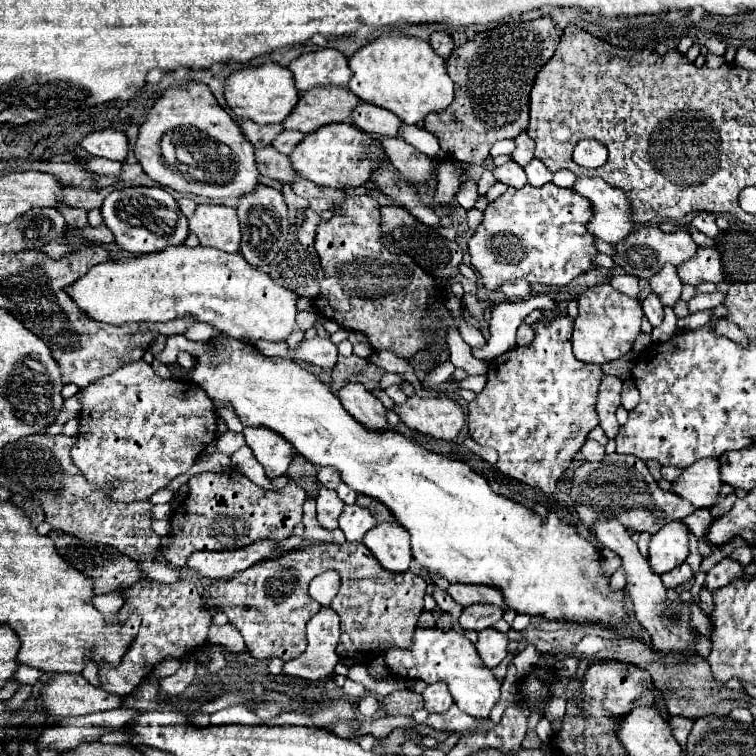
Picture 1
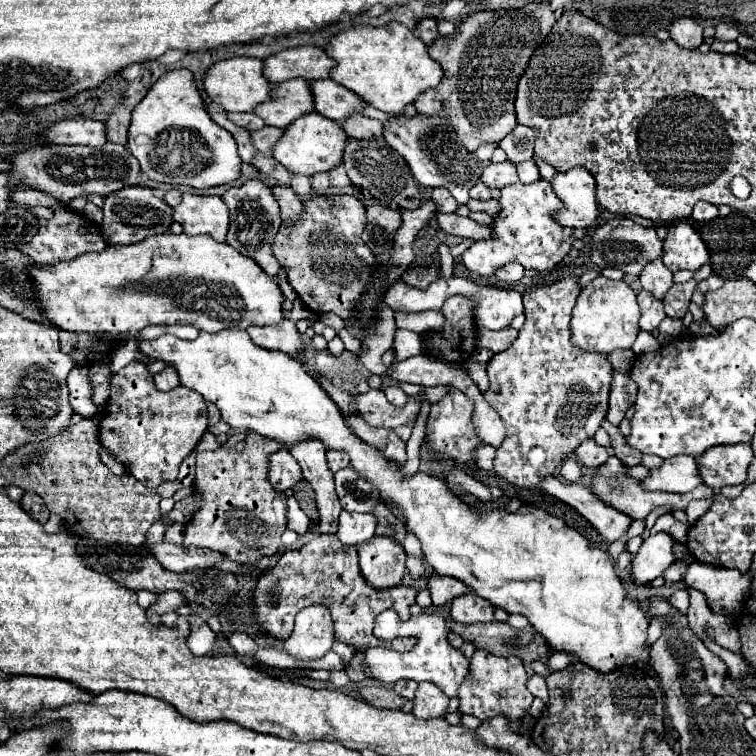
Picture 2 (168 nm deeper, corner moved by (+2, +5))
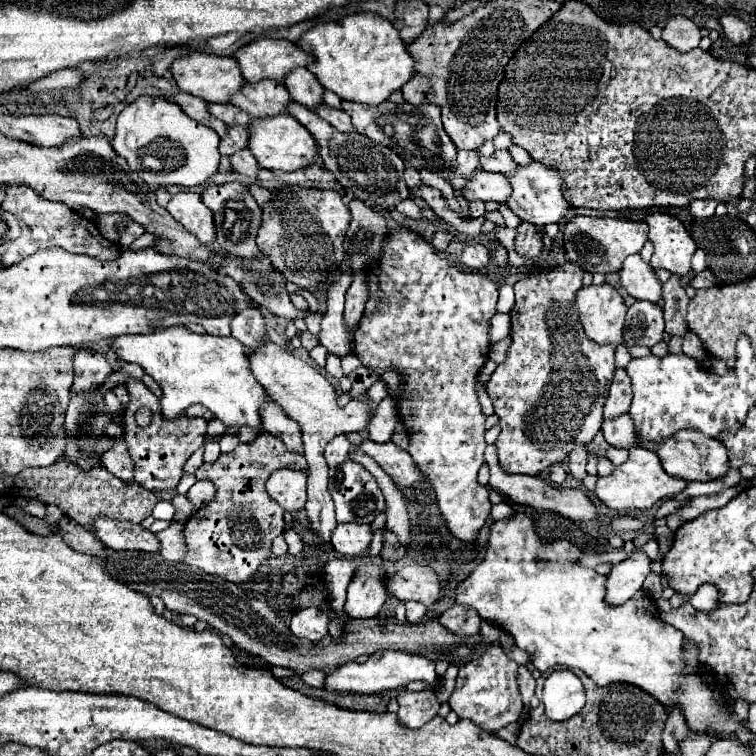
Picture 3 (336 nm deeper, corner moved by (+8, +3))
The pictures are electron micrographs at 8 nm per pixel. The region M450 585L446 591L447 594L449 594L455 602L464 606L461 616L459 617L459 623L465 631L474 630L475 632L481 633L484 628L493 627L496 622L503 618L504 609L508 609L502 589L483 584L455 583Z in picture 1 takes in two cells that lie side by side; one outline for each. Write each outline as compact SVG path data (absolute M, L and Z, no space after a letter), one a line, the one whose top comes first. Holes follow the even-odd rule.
M450 584L447 594L461 604L461 606L471 606L471 604L492 604L499 608L508 609L505 595L502 589L483 584Z
M471 604L463 608L459 623L465 631L481 633L484 628L493 625L503 618L504 609L492 604Z

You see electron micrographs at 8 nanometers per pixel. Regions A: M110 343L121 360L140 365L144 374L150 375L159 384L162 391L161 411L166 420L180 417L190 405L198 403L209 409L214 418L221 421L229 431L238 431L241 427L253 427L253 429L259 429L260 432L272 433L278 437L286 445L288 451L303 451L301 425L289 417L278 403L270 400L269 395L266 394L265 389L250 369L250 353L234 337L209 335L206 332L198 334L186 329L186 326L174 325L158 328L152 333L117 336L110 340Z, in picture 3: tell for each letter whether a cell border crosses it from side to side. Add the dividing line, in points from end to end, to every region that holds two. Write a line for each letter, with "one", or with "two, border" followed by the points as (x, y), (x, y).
A: two, border (270, 401), (266, 402), (258, 411), (263, 430)

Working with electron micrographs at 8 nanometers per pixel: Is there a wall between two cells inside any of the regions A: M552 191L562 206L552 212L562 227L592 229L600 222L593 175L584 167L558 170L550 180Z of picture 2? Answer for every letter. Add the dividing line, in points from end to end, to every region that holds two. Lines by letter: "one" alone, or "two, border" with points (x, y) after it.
A: one

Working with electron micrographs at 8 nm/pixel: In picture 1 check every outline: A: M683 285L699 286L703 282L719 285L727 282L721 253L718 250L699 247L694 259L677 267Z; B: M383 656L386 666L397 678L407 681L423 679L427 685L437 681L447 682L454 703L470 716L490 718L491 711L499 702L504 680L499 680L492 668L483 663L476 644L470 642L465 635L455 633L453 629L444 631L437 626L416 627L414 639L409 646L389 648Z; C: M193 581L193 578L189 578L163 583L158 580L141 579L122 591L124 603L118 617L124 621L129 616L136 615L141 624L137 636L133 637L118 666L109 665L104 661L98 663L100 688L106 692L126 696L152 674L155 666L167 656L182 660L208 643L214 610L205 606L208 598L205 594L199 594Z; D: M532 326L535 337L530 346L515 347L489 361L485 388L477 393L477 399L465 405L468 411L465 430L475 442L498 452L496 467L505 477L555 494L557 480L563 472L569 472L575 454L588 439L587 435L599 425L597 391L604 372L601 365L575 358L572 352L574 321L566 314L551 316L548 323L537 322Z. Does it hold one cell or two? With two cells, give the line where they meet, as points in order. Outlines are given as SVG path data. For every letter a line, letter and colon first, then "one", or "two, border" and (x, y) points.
A: one
B: one
C: one
D: one

